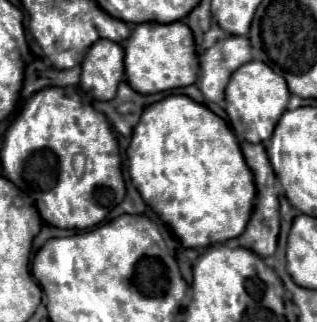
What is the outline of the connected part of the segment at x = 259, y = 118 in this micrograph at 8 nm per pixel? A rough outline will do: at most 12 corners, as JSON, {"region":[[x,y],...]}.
{"region":[[258,60],[226,86],[238,138],[270,140],[288,106],[286,80]]}

